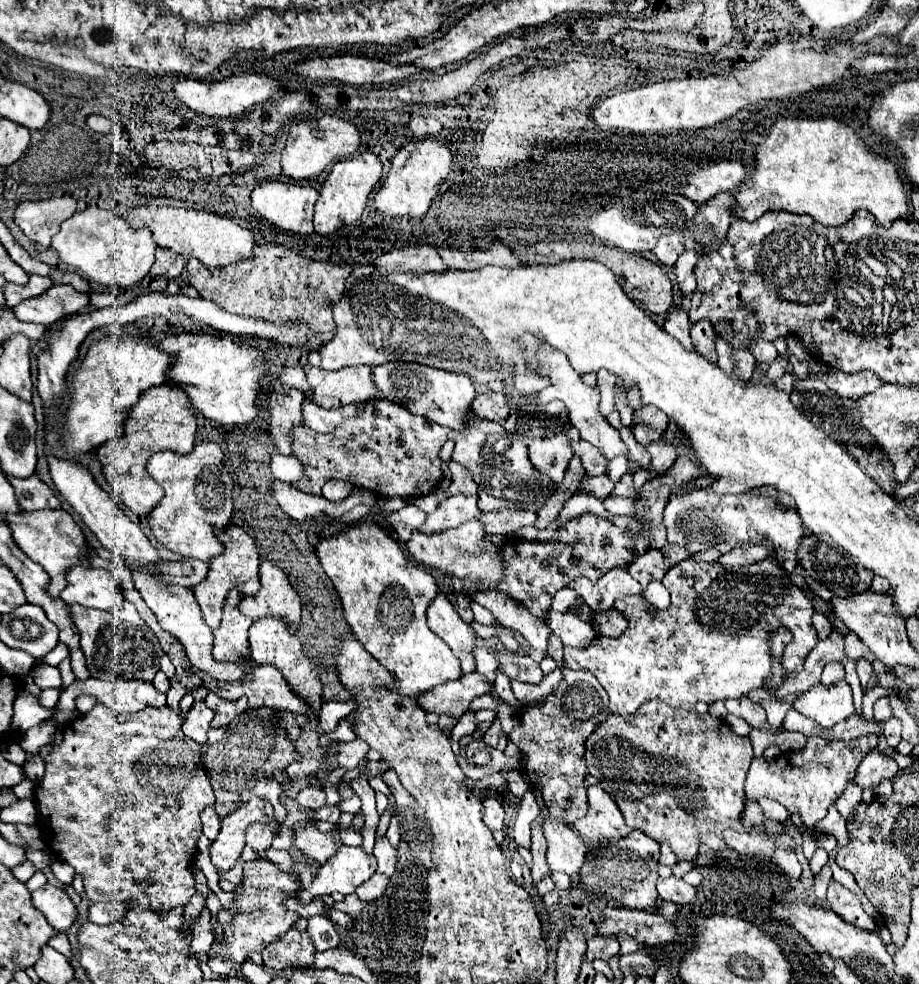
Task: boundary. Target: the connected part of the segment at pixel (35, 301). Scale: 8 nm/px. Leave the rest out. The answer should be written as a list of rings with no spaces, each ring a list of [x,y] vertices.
[[[52,286],[44,294],[16,304],[14,314],[22,322],[50,326],[68,314],[80,312],[84,306],[88,306],[88,296],[76,292],[72,286]]]

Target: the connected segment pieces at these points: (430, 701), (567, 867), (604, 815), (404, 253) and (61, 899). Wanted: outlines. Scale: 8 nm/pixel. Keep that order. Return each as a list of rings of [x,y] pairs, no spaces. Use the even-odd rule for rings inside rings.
[[[464,674],[456,682],[442,684],[428,692],[416,696],[416,702],[422,710],[434,712],[438,716],[462,716],[468,710],[468,702],[480,694],[488,694],[488,684],[472,674]]]
[[[540,814],[536,822],[540,822],[548,842],[546,860],[550,870],[566,872],[572,880],[578,880],[588,854],[584,840],[576,836],[576,832],[562,818],[550,818]]]
[[[588,786],[588,814],[574,824],[574,830],[588,842],[602,842],[610,838],[626,838],[632,828],[624,824],[616,802],[600,786]]]
[[[418,246],[418,248],[402,248],[402,250],[390,250],[388,254],[382,254],[376,258],[374,268],[378,272],[414,272],[414,274],[426,274],[426,272],[442,272],[444,262],[440,260],[434,246]]]
[[[52,884],[34,890],[32,902],[56,932],[66,932],[78,916],[78,910],[70,896]]]

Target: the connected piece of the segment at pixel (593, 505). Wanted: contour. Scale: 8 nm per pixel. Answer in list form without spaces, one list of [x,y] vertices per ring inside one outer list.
[[[576,494],[572,496],[564,508],[558,512],[558,524],[560,528],[570,520],[570,518],[576,518],[583,513],[593,513],[608,520],[614,520],[614,516],[610,516],[608,511],[604,508],[603,501],[590,496],[590,494]]]

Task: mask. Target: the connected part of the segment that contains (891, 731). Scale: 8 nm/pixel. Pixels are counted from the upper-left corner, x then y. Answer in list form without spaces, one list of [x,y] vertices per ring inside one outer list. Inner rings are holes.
[[[890,718],[890,720],[886,720],[882,724],[882,728],[884,728],[884,738],[886,738],[888,746],[896,748],[900,744],[900,730],[902,730],[900,728],[900,722],[896,718]]]

